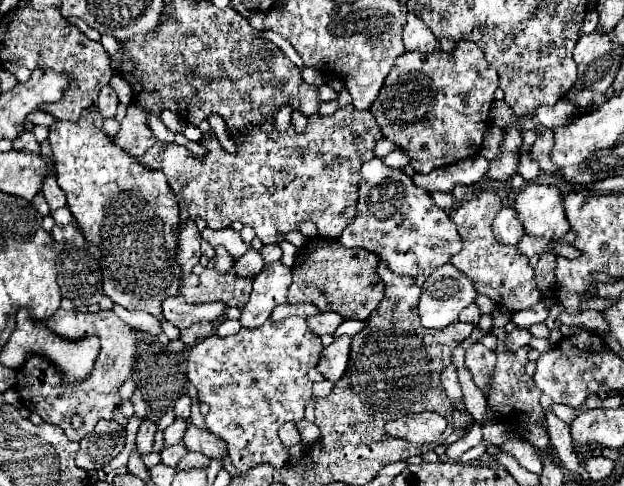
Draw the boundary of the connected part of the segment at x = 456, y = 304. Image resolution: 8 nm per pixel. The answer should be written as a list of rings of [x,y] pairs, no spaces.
[[[444,264],[438,270],[434,270],[434,274],[430,274],[430,278],[422,284],[422,296],[420,296],[420,304],[418,304],[418,314],[422,320],[424,328],[446,328],[454,322],[458,322],[460,312],[470,306],[478,296],[478,290],[474,288],[474,282],[460,272],[454,264]]]

